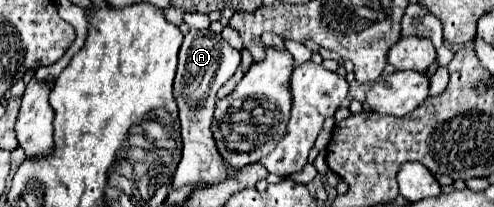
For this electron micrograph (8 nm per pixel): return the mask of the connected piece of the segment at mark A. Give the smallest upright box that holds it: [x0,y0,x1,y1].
[172,30,240,188]

